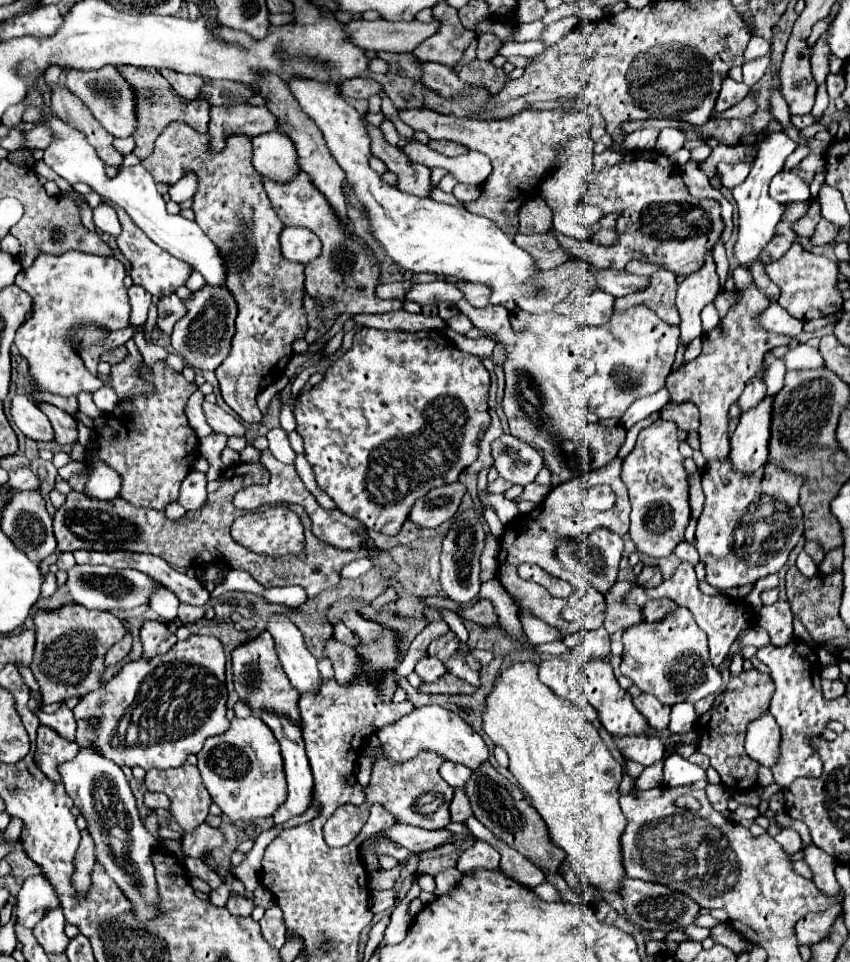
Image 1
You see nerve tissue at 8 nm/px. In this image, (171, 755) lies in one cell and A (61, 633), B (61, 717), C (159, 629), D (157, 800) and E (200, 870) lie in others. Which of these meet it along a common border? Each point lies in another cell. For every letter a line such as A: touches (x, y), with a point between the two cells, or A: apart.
A: touches (91, 691)
B: touches (76, 725)
C: touches (160, 654)
D: apart
E: apart

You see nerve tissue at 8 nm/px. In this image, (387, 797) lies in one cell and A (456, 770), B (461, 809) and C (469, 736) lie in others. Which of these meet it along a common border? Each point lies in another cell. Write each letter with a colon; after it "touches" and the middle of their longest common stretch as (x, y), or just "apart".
A: touches (443, 778)
B: touches (449, 806)
C: touches (414, 756)

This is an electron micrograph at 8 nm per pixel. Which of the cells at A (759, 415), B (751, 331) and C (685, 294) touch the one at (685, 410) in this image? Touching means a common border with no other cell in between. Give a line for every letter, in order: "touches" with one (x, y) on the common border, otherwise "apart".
A: apart
B: touches (695, 406)
C: apart

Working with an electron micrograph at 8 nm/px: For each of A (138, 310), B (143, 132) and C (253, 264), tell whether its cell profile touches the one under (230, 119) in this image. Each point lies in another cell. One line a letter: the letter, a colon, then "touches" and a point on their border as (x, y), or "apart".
A: apart
B: touches (209, 119)
C: touches (225, 139)

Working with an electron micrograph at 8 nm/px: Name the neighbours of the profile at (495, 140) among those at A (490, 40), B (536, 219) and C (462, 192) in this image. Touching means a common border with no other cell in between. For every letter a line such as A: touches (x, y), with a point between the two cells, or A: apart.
A: apart
B: touches (518, 217)
C: touches (476, 198)

